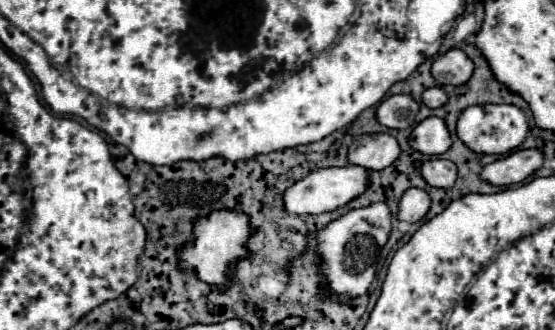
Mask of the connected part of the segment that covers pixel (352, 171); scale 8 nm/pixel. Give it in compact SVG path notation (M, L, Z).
M344 166L344 168L322 168L310 172L306 178L296 182L290 190L284 194L284 206L290 214L322 214L322 212L332 212L336 208L346 206L350 200L362 196L370 186L370 176L368 170L362 166Z

